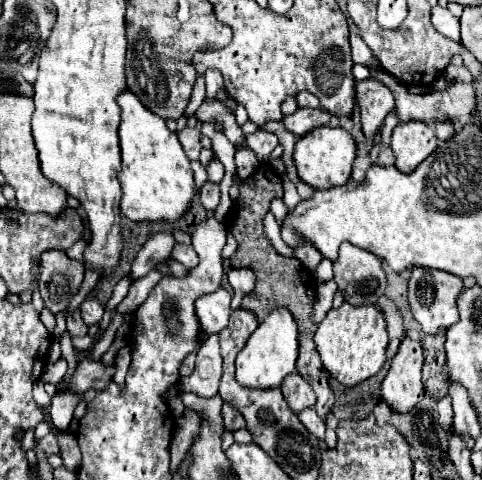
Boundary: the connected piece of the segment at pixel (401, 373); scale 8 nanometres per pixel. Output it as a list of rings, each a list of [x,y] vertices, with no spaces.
[[[406,336],[390,364],[380,390],[380,400],[386,402],[394,412],[406,414],[422,400],[422,364],[424,350],[420,342]]]

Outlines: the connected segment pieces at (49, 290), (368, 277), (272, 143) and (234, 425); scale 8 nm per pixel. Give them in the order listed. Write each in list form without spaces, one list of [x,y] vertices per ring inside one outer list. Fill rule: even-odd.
[[[46,250],[40,258],[38,290],[44,306],[58,314],[66,310],[72,296],[78,292],[84,278],[84,264],[70,260],[64,250]]]
[[[352,244],[340,246],[340,256],[334,262],[334,280],[338,284],[338,290],[342,292],[344,300],[352,306],[364,306],[364,304],[376,304],[378,298],[386,290],[386,274],[382,270],[380,260],[372,256],[370,252],[364,252],[362,248],[356,248]]]
[[[258,130],[258,132],[246,136],[246,144],[248,144],[248,148],[256,154],[258,162],[268,162],[270,152],[278,146],[278,138],[276,138],[276,134]]]
[[[224,402],[224,406],[222,406],[222,418],[224,418],[224,428],[232,430],[232,432],[246,426],[244,424],[244,416],[232,404],[228,404],[228,402]]]

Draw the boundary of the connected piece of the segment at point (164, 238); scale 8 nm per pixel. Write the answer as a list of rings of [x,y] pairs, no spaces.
[[[160,232],[150,236],[150,240],[142,246],[142,250],[138,252],[134,264],[132,264],[132,272],[130,272],[130,282],[146,276],[152,270],[152,264],[156,264],[156,260],[166,260],[174,248],[174,236],[170,232]]]

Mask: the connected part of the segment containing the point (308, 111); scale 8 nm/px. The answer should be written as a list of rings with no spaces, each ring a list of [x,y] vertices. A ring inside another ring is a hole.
[[[298,108],[292,116],[282,118],[284,126],[288,132],[292,132],[296,138],[302,138],[304,134],[312,132],[312,128],[328,126],[330,124],[330,114],[322,110],[312,110],[312,108]]]

